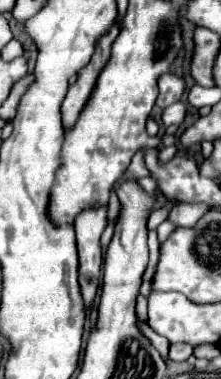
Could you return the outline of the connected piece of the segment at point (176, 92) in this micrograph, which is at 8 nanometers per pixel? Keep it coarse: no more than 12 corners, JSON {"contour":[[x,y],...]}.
{"contour":[[176,73],[160,77],[156,105],[180,101],[186,83]]}

